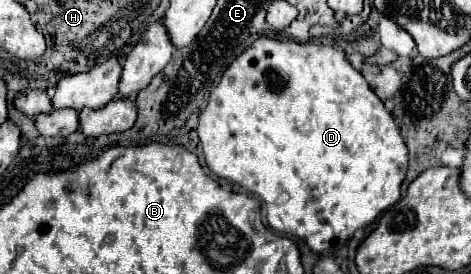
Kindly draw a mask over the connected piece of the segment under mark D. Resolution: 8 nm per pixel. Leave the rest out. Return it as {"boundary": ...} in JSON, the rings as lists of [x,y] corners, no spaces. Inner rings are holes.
{"boundary":[[[261,36],[259,40],[255,40],[255,44],[251,44],[251,48],[241,52],[227,66],[221,82],[211,90],[207,108],[199,114],[197,134],[199,134],[201,146],[203,146],[207,168],[217,178],[225,178],[225,180],[241,186],[245,192],[255,194],[267,208],[267,222],[269,222],[271,230],[283,232],[283,234],[293,234],[293,236],[305,240],[305,244],[317,254],[341,248],[349,240],[349,236],[353,236],[359,228],[369,226],[383,210],[387,210],[401,198],[399,186],[407,174],[405,140],[399,134],[399,128],[397,128],[395,120],[391,118],[391,112],[383,106],[381,98],[371,90],[371,86],[367,84],[363,74],[349,64],[347,56],[339,48],[333,48],[333,46],[319,46],[313,42],[299,44],[293,40],[273,40],[273,38]]]}

